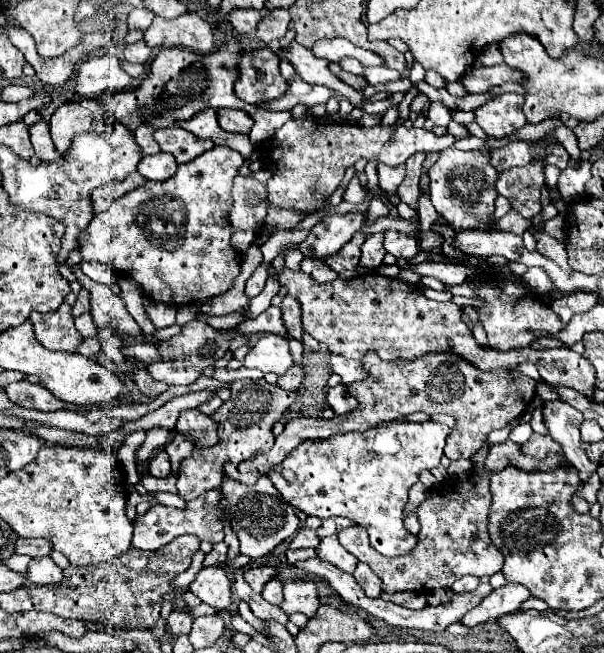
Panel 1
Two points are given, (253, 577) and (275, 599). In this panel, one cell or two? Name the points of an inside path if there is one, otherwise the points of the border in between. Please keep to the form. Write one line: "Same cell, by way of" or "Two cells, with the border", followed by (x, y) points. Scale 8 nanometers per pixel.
Two cells, with the border (261, 594), (263, 592), (263, 589), (265, 588), (265, 585), (269, 581), (271, 581), (271, 579), (278, 578)

